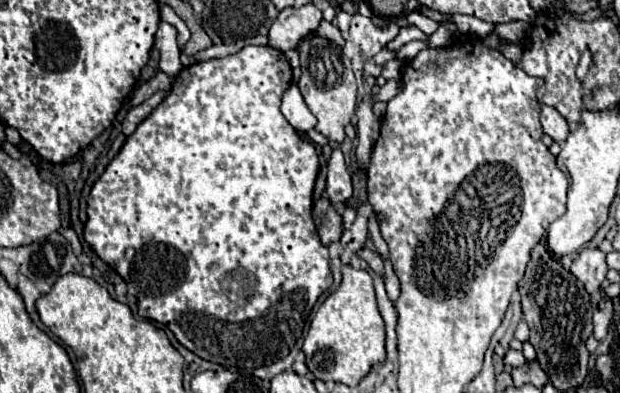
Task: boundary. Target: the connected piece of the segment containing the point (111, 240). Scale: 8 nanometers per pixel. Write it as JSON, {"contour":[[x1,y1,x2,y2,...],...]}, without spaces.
{"contour":[[248,45,234,55,184,67,174,79,168,97,126,139,88,195,88,223,84,227,84,239,102,261,122,275,128,285,128,293,138,297,138,315,166,325,186,349,226,369,256,369,284,359,302,335,314,303,332,285,328,249,320,243,312,219,312,189,320,167,318,155,314,145,300,139,294,127,280,113,280,99,290,81,292,69,286,55,268,45]]}

